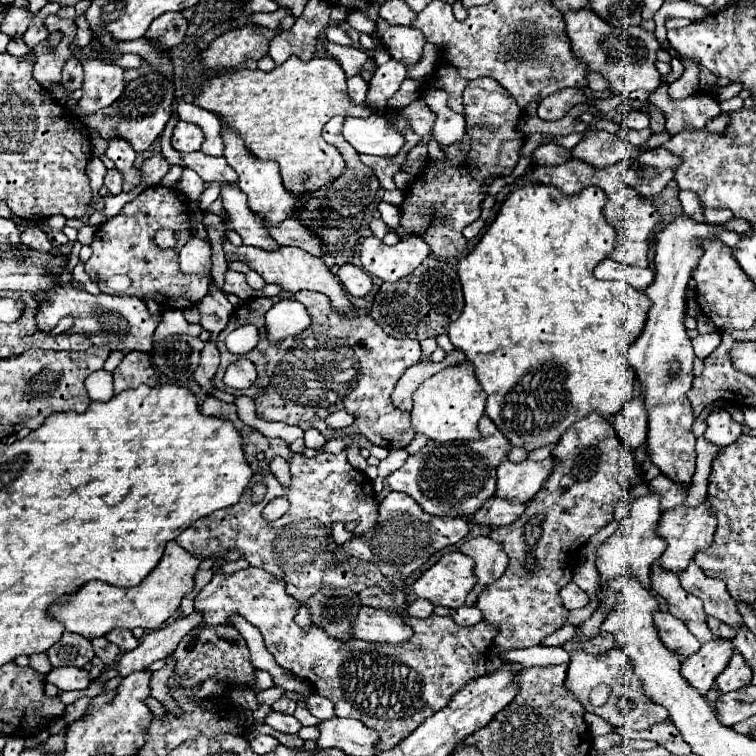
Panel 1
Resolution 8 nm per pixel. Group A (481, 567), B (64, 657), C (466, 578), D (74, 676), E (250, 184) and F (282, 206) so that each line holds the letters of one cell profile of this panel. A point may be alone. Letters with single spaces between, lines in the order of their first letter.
A
B
C
D
E F

